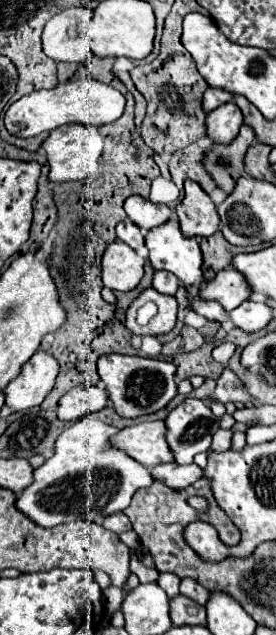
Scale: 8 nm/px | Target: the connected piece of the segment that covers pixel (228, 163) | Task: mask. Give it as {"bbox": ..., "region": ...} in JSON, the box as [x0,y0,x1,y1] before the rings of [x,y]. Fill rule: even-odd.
{"bbox":[205,127,253,193],"region":[[[243,127],[229,145],[213,145],[205,155],[205,169],[209,169],[211,177],[225,193],[231,193],[235,179],[243,175],[243,157],[251,143],[253,133]]]}

